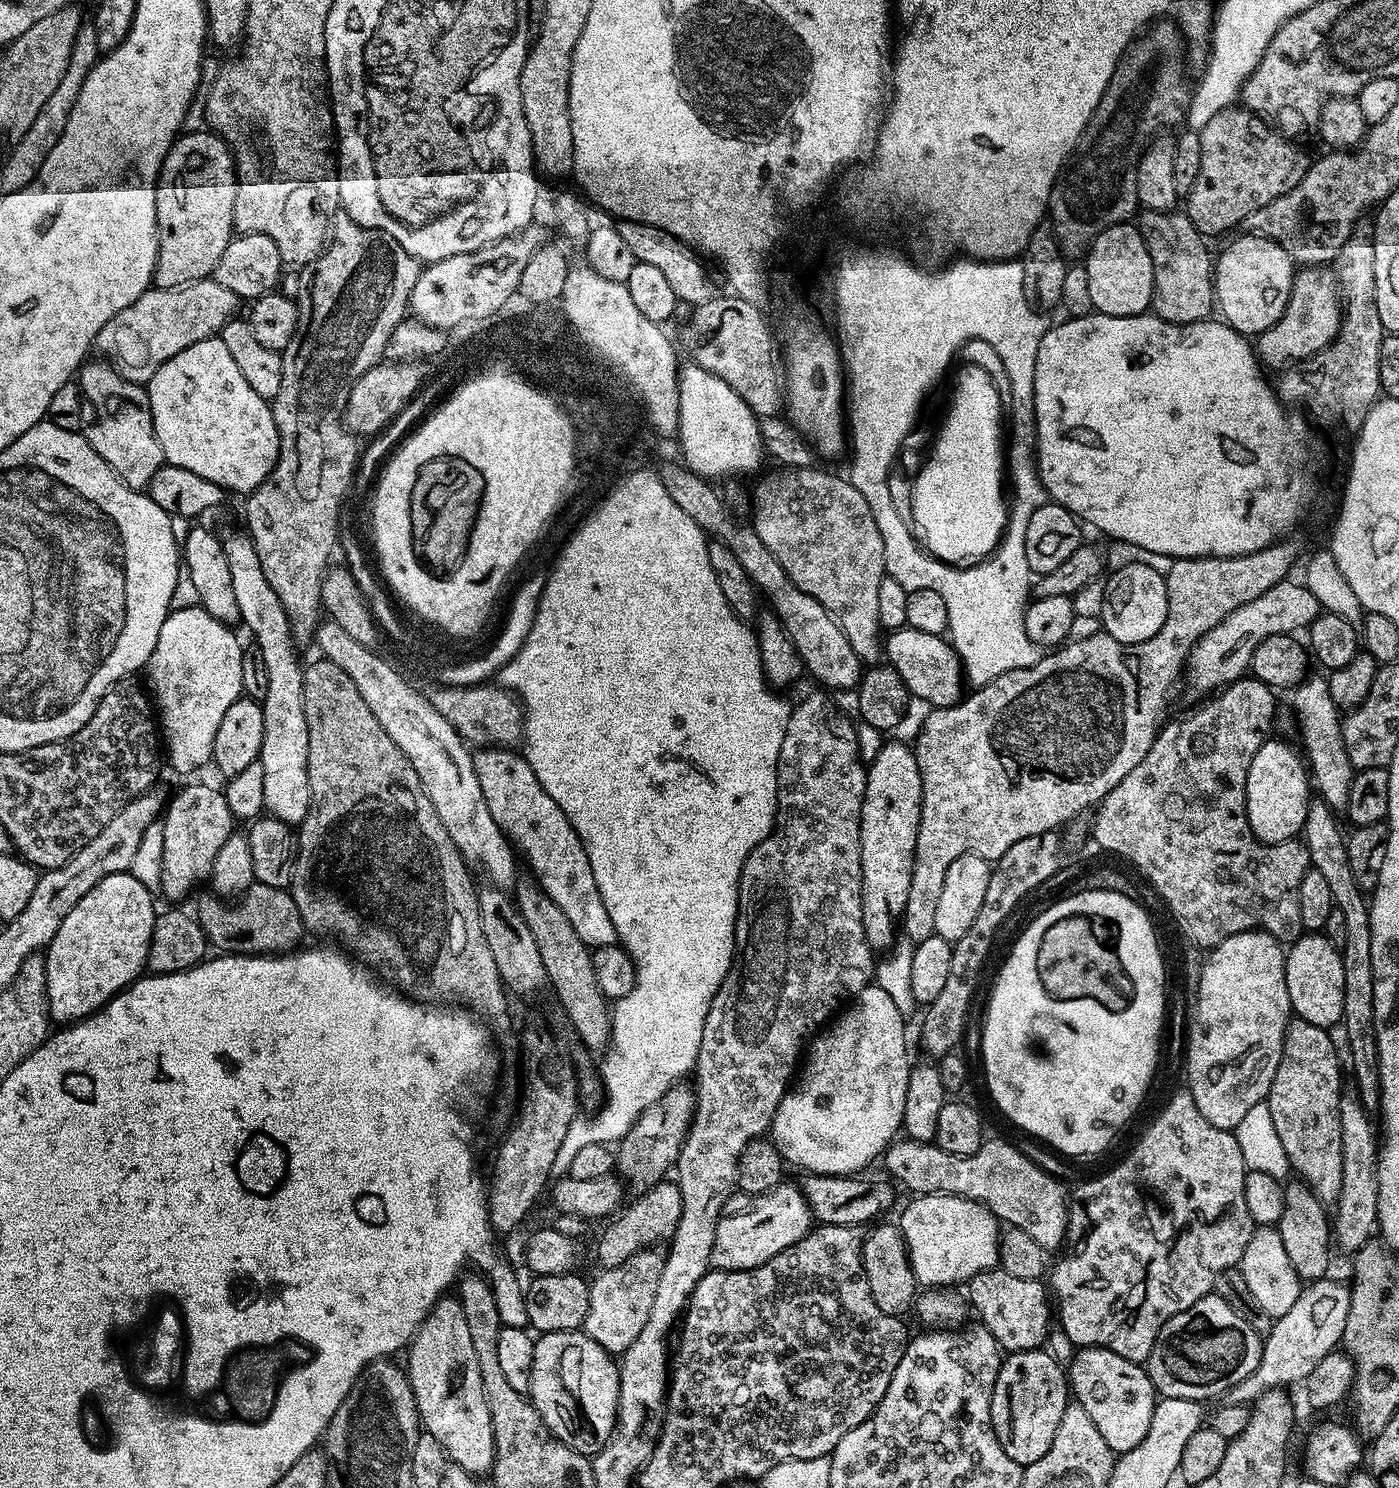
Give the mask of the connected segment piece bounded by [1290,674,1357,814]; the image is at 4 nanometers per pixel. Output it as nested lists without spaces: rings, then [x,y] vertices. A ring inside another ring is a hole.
[[[1309,674],[1291,689],[1292,712],[1300,727],[1300,740],[1304,743],[1303,755],[1310,773],[1310,784],[1315,795],[1332,807],[1333,812],[1344,812],[1346,798],[1350,794],[1350,782],[1355,778],[1357,769],[1353,768],[1346,754],[1344,739],[1340,730],[1341,709],[1337,708],[1334,698],[1330,698],[1328,681],[1323,675]]]

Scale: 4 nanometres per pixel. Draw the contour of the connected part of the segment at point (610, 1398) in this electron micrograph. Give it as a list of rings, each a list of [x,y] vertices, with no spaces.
[[[583,1330],[546,1332],[536,1340],[534,1366],[530,1370],[527,1395],[538,1410],[544,1425],[562,1443],[589,1458],[601,1452],[616,1430],[620,1410],[620,1370],[613,1353],[591,1340]]]

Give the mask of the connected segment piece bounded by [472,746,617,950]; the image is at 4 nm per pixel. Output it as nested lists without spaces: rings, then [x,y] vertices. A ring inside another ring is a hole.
[[[484,746],[473,755],[474,774],[478,774],[478,786],[486,797],[486,806],[494,814],[494,822],[514,845],[515,851],[528,859],[531,879],[559,906],[562,914],[570,918],[570,926],[578,930],[578,938],[590,950],[605,948],[617,943],[614,922],[606,911],[606,902],[598,894],[598,882],[594,882],[594,870],[590,870],[590,858],[584,843],[578,838],[574,826],[562,814],[558,802],[542,790],[530,762],[519,751],[508,746]]]

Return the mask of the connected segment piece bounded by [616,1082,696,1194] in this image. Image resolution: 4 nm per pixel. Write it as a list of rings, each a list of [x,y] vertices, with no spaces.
[[[681,1082],[666,1090],[666,1094],[662,1094],[662,1098],[654,1102],[654,1106],[646,1109],[624,1139],[619,1141],[616,1168],[631,1187],[633,1184],[637,1188],[637,1193],[643,1194],[665,1179],[680,1157],[684,1140],[692,1126],[692,1115],[696,1112],[696,1093],[686,1085],[687,1083]]]

